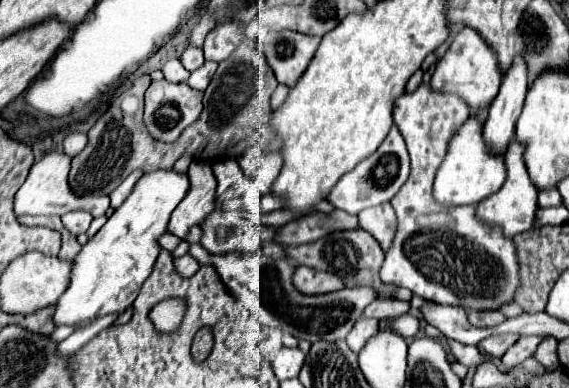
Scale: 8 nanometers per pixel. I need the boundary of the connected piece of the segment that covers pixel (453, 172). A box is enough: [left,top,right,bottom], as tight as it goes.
[433,117,505,207]

